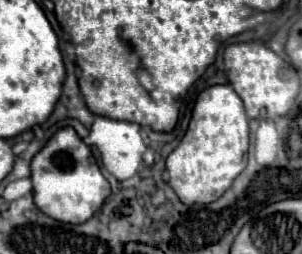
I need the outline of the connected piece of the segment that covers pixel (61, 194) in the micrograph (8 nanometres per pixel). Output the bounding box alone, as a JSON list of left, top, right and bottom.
[31,126,111,224]

